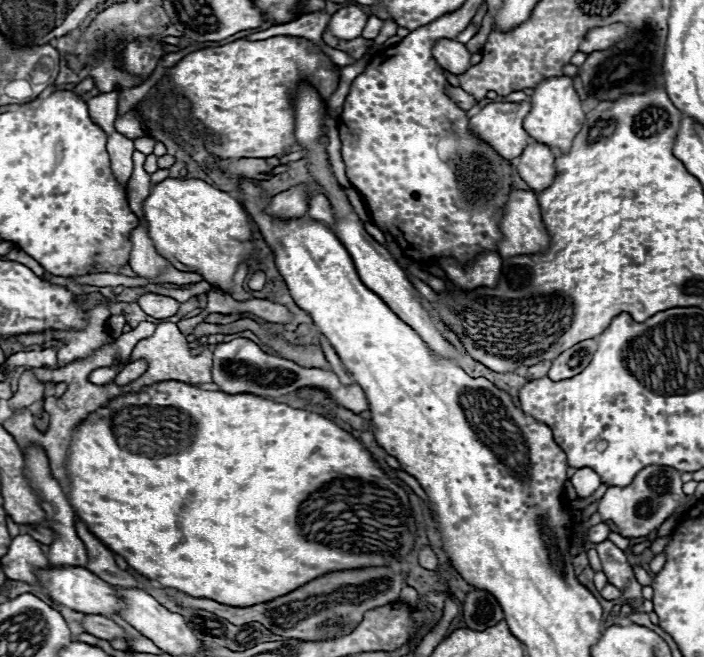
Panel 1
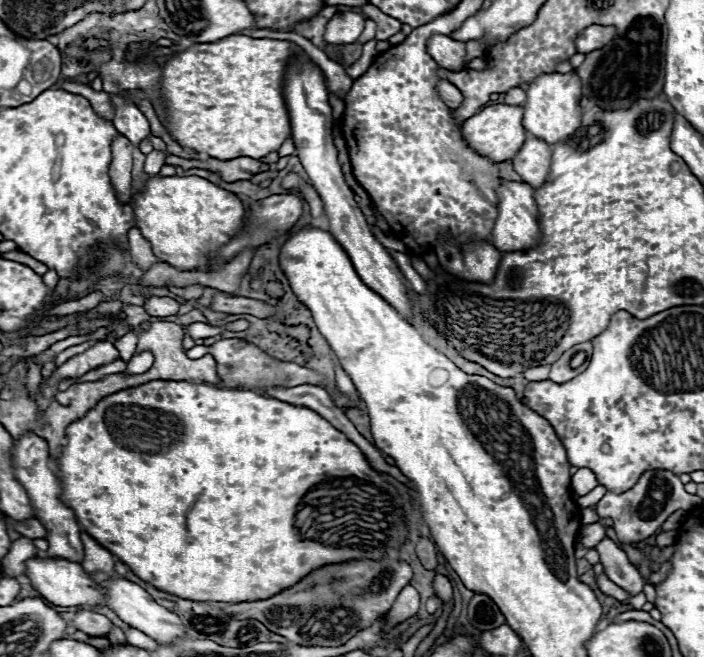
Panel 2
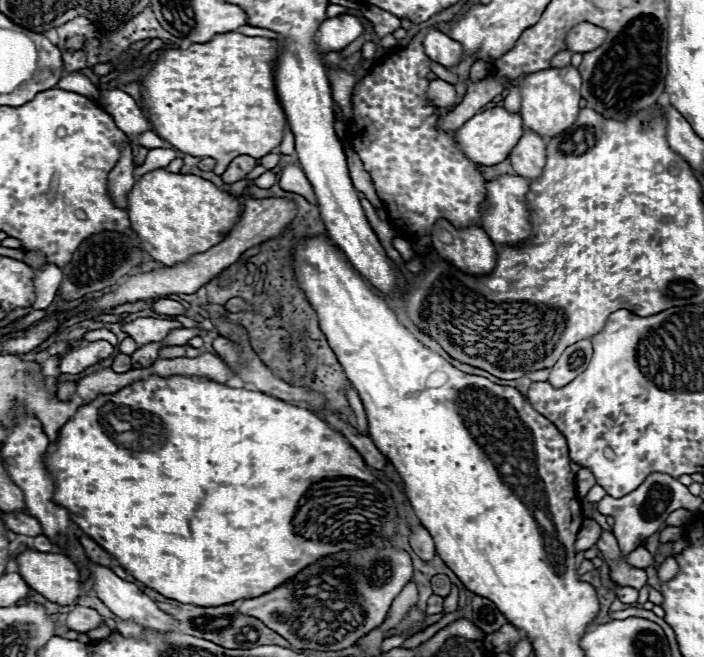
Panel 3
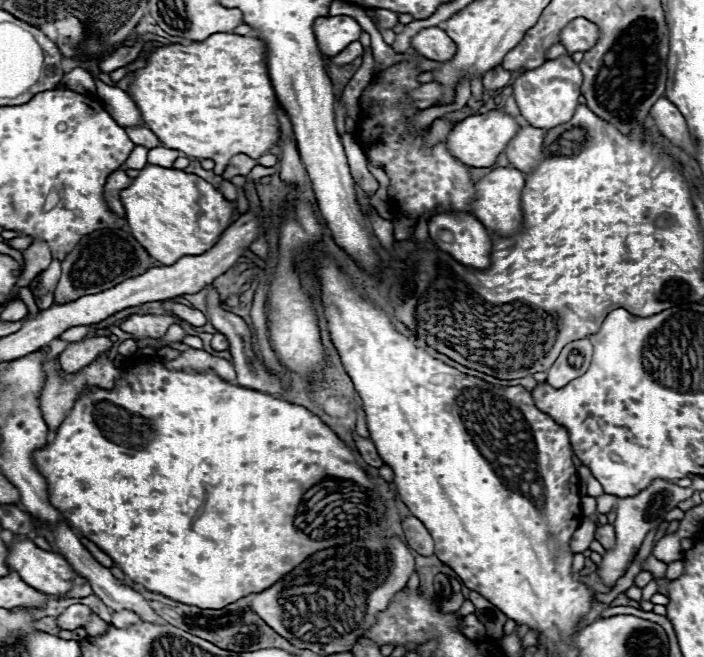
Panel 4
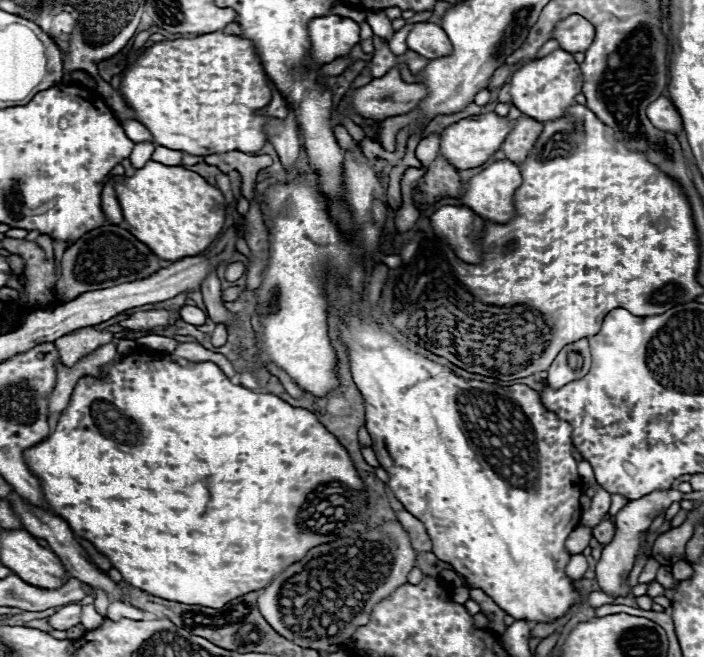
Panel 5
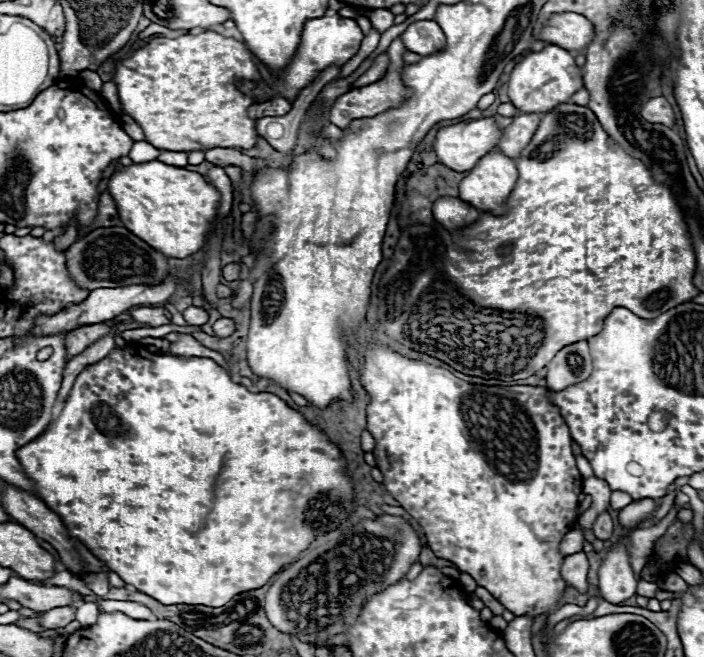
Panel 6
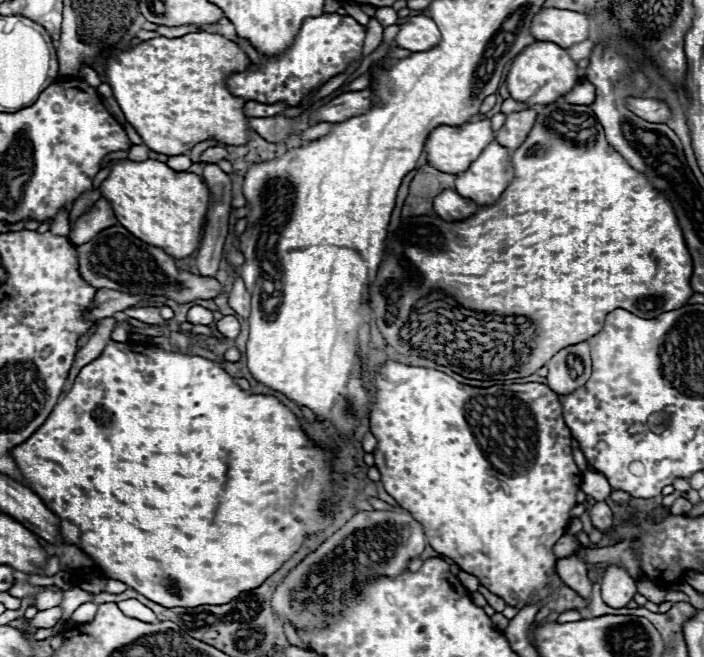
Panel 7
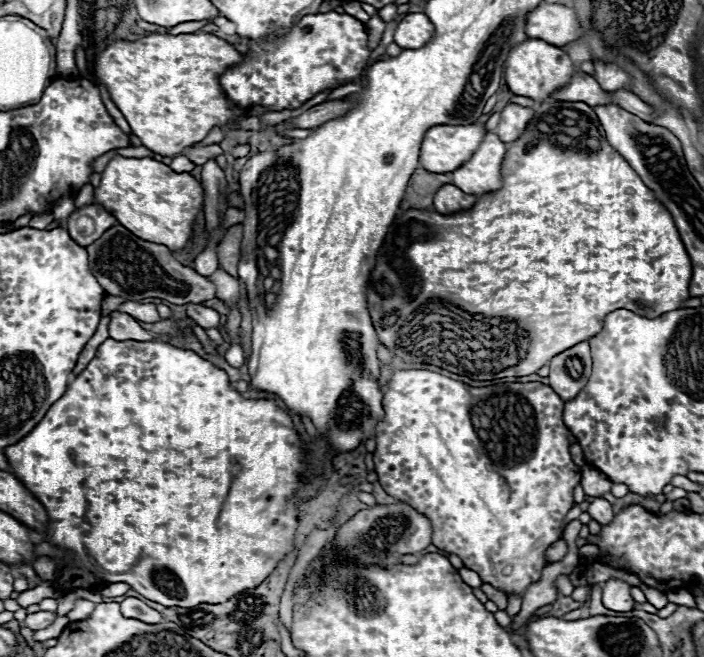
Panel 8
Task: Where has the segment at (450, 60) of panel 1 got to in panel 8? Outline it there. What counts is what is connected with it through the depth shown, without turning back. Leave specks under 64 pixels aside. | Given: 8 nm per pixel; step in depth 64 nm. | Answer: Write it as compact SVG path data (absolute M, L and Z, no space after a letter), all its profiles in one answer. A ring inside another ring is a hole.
M406 14L396 26L394 42L400 48L422 48L434 36L434 24L426 14Z

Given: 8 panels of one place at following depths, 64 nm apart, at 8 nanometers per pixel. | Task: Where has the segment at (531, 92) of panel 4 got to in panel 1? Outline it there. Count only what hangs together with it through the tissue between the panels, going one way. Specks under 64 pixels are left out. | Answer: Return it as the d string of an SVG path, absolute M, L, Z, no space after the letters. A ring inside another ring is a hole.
M556 76L556 78L548 78L548 80L540 82L534 88L534 94L530 96L530 102L532 102L532 110L524 118L524 130L540 144L556 148L560 152L568 152L572 146L572 140L580 132L580 128L584 124L584 116L586 116L582 112L580 98L574 90L574 78Z

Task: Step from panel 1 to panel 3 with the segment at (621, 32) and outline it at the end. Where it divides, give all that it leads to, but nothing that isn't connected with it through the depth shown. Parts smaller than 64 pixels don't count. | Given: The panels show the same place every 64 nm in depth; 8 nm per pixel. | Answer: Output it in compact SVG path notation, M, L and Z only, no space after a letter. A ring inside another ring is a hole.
M582 22L578 26L574 26L566 38L568 46L572 52L592 52L594 48L600 48L606 40L608 32L604 28L598 28L594 24L588 24L588 22Z

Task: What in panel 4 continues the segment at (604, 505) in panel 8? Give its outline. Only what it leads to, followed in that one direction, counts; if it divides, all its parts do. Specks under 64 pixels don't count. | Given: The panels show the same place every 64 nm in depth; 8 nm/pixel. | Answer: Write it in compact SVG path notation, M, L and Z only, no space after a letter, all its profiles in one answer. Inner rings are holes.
M610 524L598 526L598 530L596 530L596 540L598 540L606 550L614 548L614 542L616 542L616 538L614 538L614 528L612 528Z

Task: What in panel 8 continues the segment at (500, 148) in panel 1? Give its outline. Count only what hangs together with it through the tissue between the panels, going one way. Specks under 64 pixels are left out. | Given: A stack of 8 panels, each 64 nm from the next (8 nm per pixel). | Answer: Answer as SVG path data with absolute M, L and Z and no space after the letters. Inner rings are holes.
M438 124L432 126L420 148L422 168L428 172L454 172L470 160L470 156L478 150L486 136L484 124L468 124L468 126L448 126Z

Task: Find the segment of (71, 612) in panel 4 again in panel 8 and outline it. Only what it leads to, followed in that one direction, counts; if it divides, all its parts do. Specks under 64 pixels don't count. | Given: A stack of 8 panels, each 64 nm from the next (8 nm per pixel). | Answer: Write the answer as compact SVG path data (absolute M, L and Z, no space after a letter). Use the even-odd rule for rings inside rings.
M36 612L36 614L28 614L26 620L24 620L24 626L28 626L30 630L42 630L42 628L48 628L54 620L58 618L56 612Z

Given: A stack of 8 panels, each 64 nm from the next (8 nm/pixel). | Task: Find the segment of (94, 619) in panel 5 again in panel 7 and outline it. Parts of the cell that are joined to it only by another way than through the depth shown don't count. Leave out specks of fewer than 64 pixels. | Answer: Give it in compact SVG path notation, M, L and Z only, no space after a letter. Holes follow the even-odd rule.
M93 602L83 603L74 610L74 614L70 616L70 620L78 622L78 624L88 624L88 622L94 619L97 609L98 605Z

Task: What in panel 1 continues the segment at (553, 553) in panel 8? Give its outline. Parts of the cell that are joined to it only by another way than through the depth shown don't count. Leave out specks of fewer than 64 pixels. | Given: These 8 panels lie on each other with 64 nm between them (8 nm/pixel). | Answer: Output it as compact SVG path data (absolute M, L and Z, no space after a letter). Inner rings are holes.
M600 522L600 524L596 524L596 526L592 526L590 530L588 530L588 542L590 544L600 544L602 540L606 540L608 538L608 534L610 534L610 526L606 524L606 522Z

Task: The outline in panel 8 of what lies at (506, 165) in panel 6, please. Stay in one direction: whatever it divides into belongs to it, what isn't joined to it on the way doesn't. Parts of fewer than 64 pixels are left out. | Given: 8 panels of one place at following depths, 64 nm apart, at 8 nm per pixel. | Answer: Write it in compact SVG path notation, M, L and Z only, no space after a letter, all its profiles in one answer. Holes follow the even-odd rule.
M488 132L476 154L458 170L454 170L454 184L462 192L474 192L474 196L484 196L486 192L496 192L502 188L502 160L506 156L508 144L500 142L496 134Z

